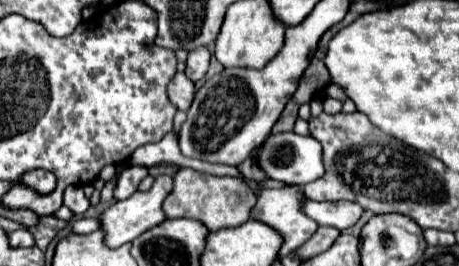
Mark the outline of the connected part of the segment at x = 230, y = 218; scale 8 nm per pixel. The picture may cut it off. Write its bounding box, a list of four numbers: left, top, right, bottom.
[163,169,257,231]

